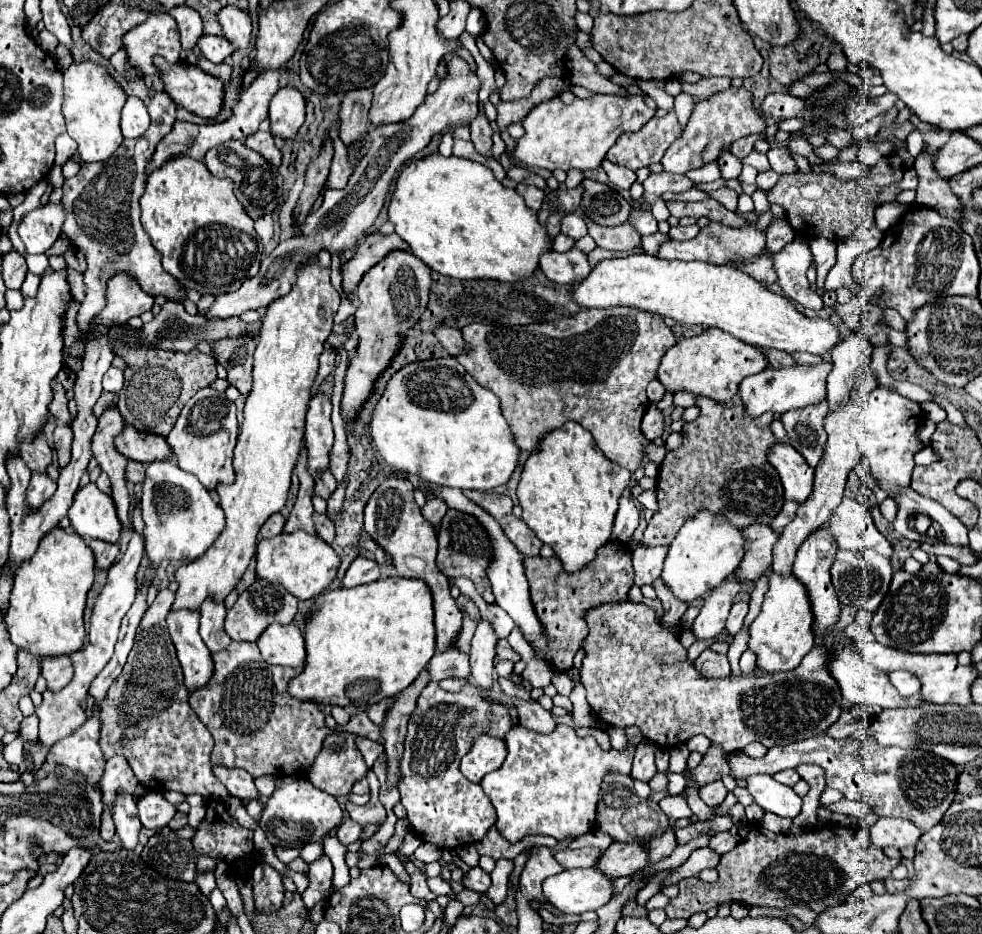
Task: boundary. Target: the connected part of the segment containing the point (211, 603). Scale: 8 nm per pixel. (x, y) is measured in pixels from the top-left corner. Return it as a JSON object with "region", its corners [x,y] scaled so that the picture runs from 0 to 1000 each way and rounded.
{"region":[[[211,640],[205,647],[205,683],[211,690],[211,694],[215,698],[221,696],[229,696],[229,692],[233,692],[235,683],[229,679],[227,675],[227,662],[229,662],[229,647],[221,645],[219,640]]]}

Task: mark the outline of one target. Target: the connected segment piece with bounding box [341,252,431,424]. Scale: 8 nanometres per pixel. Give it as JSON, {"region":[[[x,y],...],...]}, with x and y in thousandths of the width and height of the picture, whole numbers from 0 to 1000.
{"region":[[[400,270],[396,274],[392,274],[384,285],[380,285],[380,289],[376,289],[370,300],[366,302],[362,317],[366,319],[366,328],[362,332],[362,355],[366,360],[366,368],[364,368],[364,377],[362,381],[355,383],[355,394],[353,394],[353,403],[351,403],[351,415],[349,415],[349,426],[347,426],[347,445],[357,454],[362,452],[368,435],[374,430],[374,426],[380,422],[380,413],[384,409],[384,405],[392,398],[392,394],[398,390],[398,385],[404,381],[404,377],[408,375],[410,362],[414,358],[416,351],[421,351],[429,336],[435,330],[435,317],[437,317],[437,306],[439,306],[439,291],[437,285],[433,285],[425,274],[421,274],[419,270]]]}

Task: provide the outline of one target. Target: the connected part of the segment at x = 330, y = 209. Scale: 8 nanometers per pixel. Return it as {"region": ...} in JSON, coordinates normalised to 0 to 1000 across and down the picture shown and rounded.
{"region":[[[461,60],[455,71],[455,81],[447,90],[447,96],[443,101],[435,101],[435,109],[431,109],[427,118],[423,118],[421,126],[416,126],[416,131],[400,135],[376,137],[374,163],[359,182],[353,199],[349,203],[331,203],[329,218],[311,233],[307,251],[284,259],[284,263],[266,281],[262,298],[252,298],[241,313],[221,317],[219,323],[207,334],[207,338],[211,343],[229,343],[235,338],[245,338],[252,332],[272,330],[278,321],[290,317],[296,310],[298,298],[302,296],[300,287],[315,274],[323,274],[327,266],[335,268],[337,272],[347,272],[351,263],[359,263],[359,259],[364,259],[368,251],[374,251],[374,246],[386,231],[404,182],[408,182],[412,173],[423,169],[425,163],[429,163],[445,141],[451,141],[453,137],[476,135],[482,128],[482,122],[486,122],[488,116],[486,99],[486,79],[478,75],[471,62]]]}

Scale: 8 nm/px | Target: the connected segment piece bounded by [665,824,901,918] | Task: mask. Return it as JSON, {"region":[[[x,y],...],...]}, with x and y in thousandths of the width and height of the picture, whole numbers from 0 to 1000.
{"region":[[[842,882],[816,895],[787,893],[783,889],[763,884],[761,899],[753,901],[744,912],[734,916],[730,927],[732,942],[720,946],[712,940],[693,942],[691,959],[685,961],[677,976],[679,983],[702,983],[708,976],[720,976],[732,966],[755,966],[759,970],[789,970],[816,968],[832,979],[848,972],[875,949],[899,942],[918,921],[903,919],[897,908],[887,901],[885,884],[860,887]]]}

